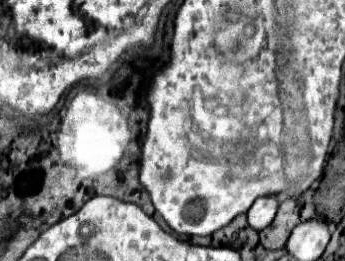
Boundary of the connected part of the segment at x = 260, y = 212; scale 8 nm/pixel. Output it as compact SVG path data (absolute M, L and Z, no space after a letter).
M263 196L263 198L255 200L255 204L251 206L251 210L247 212L249 226L253 230L257 230L257 232L261 232L263 228L267 228L273 222L275 214L277 214L277 206L279 206L279 202L277 202L275 196Z

